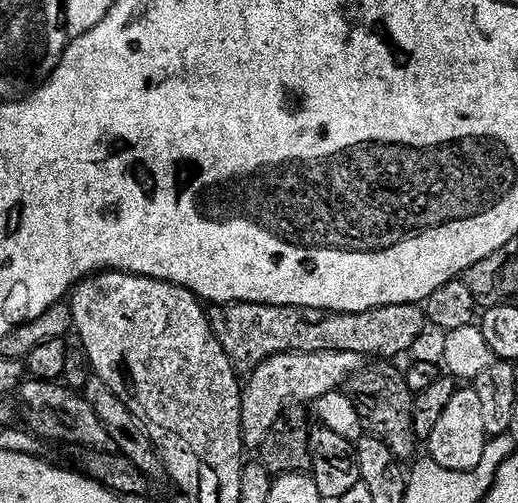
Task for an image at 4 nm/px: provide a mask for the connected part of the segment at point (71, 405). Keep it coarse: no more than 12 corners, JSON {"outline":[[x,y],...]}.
{"outline":[[30,378],[19,396],[42,440],[118,452],[84,394]]}

